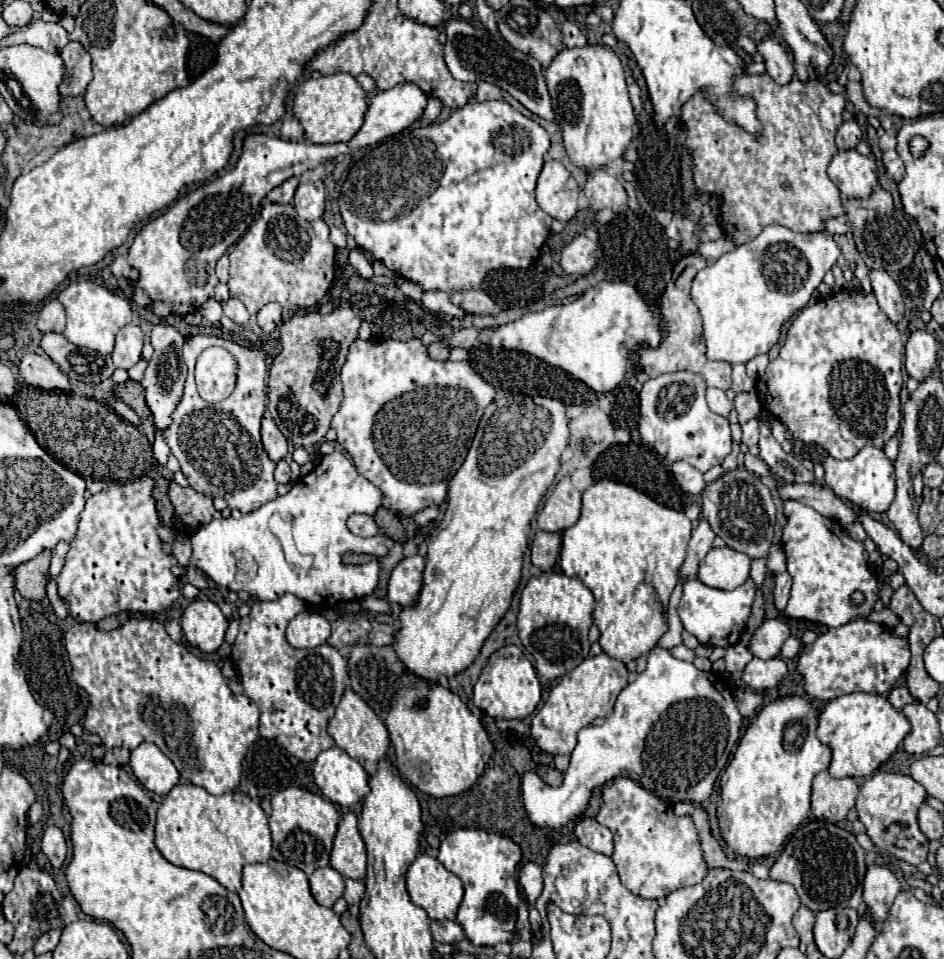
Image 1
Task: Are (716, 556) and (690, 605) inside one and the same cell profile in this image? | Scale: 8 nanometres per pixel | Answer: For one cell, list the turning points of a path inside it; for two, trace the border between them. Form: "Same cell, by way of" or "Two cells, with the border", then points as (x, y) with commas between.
Two cells, with the border (696, 579), (699, 579), (705, 586), (710, 586), (711, 588), (734, 590), (742, 586), (747, 581), (747, 578), (750, 577)

